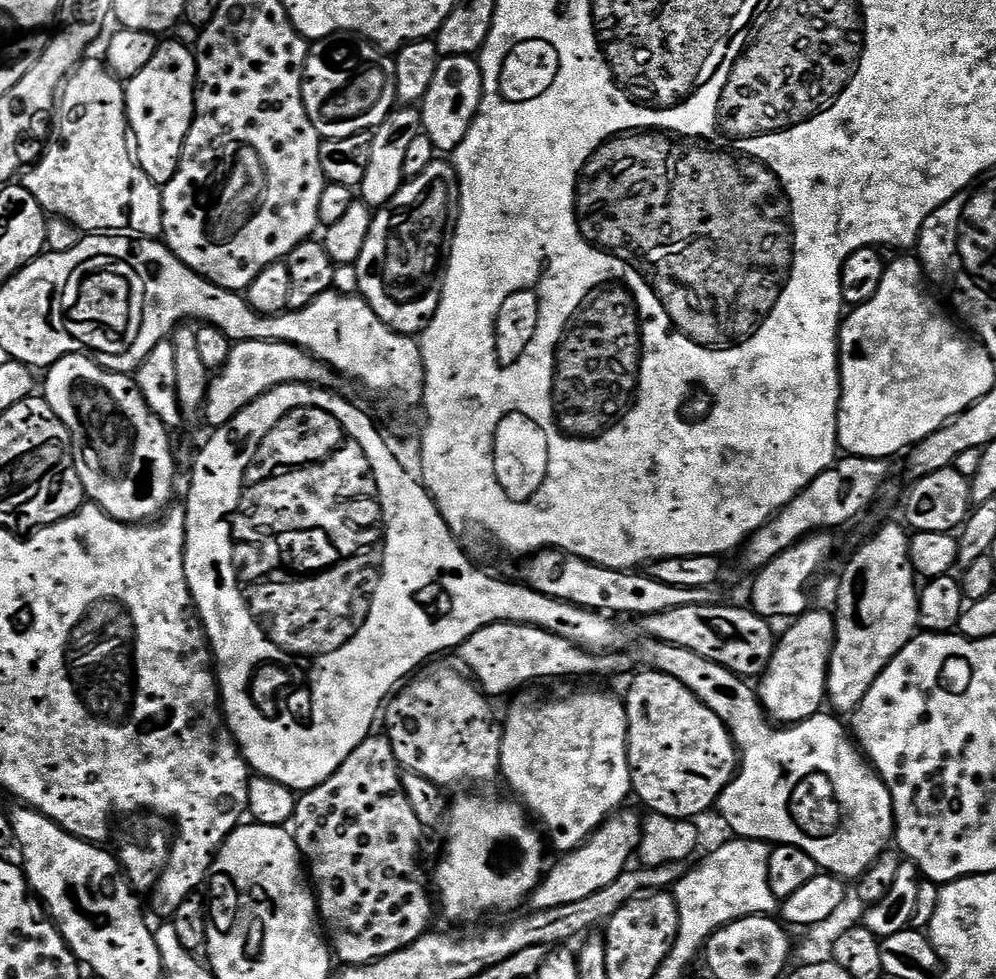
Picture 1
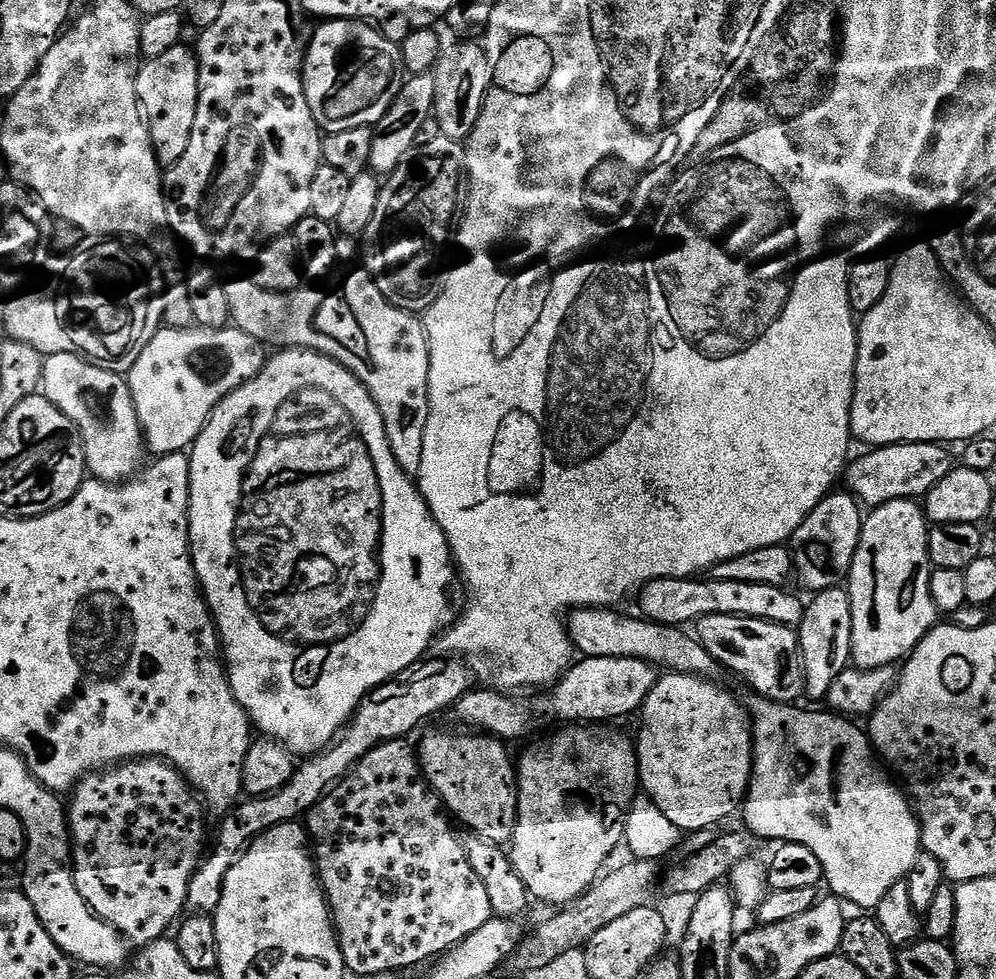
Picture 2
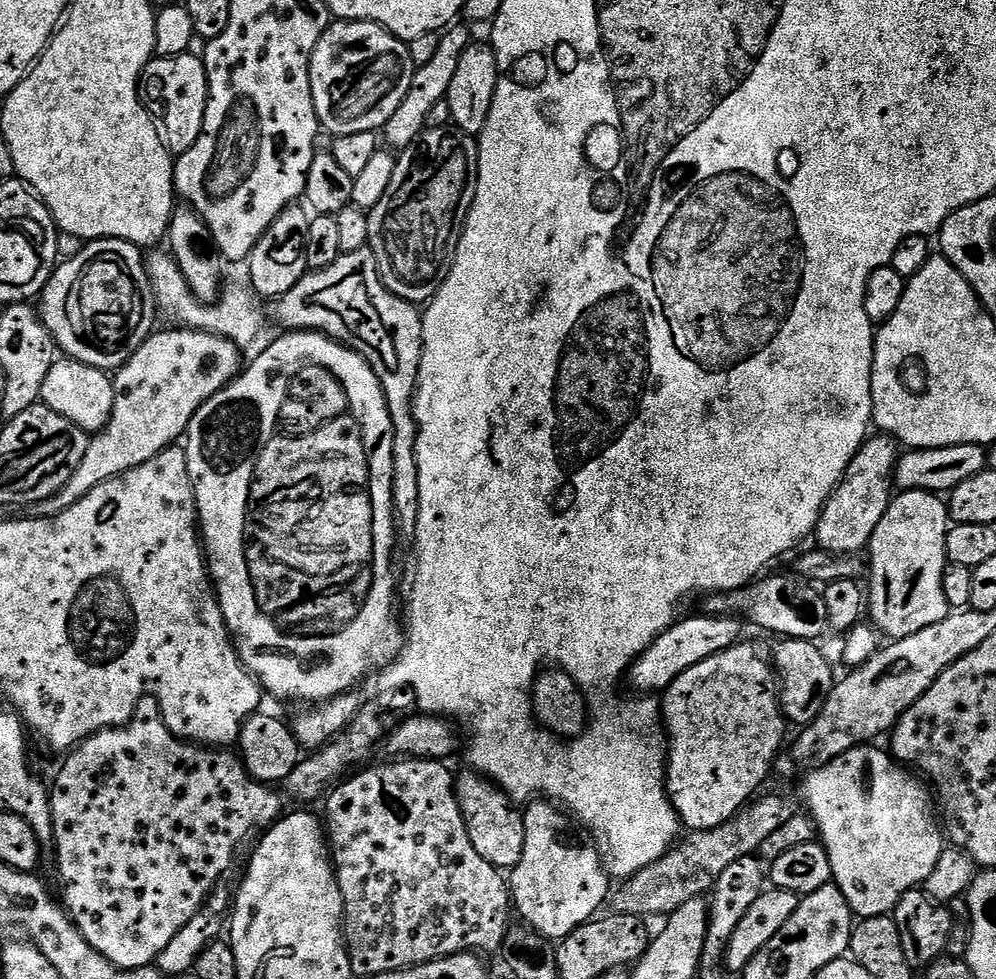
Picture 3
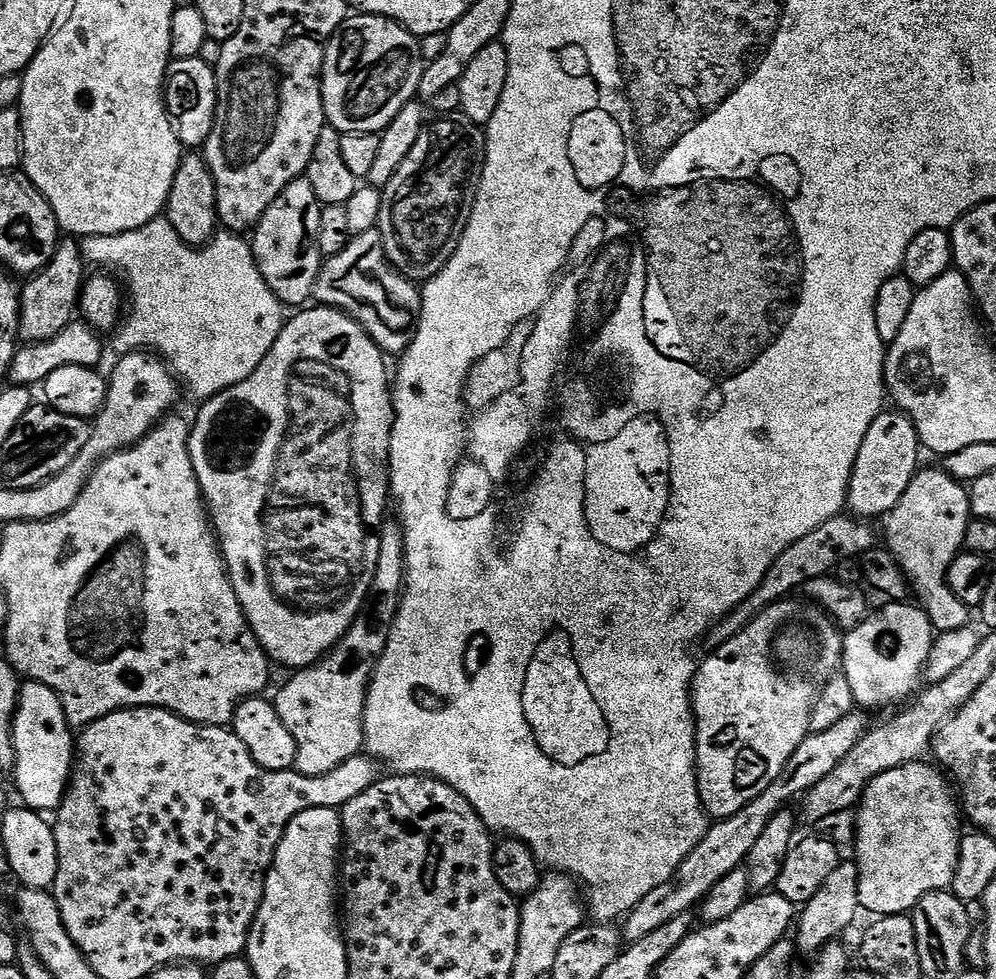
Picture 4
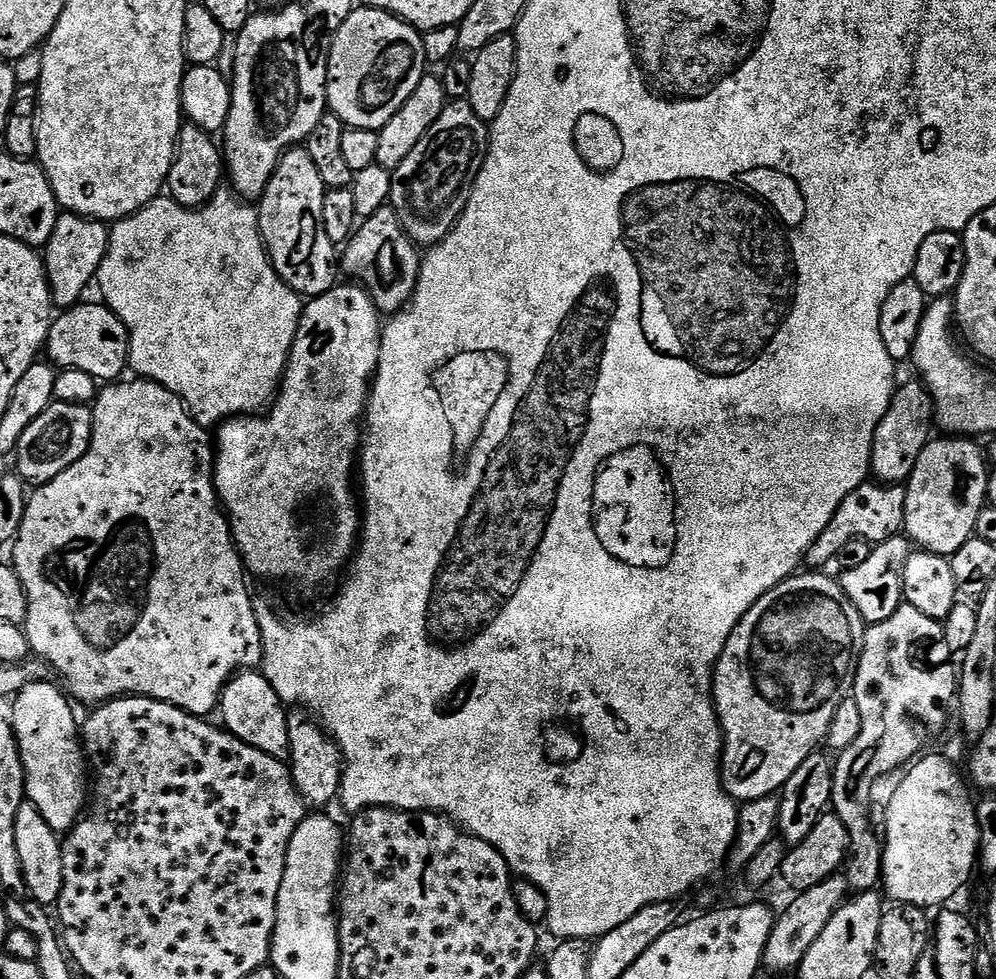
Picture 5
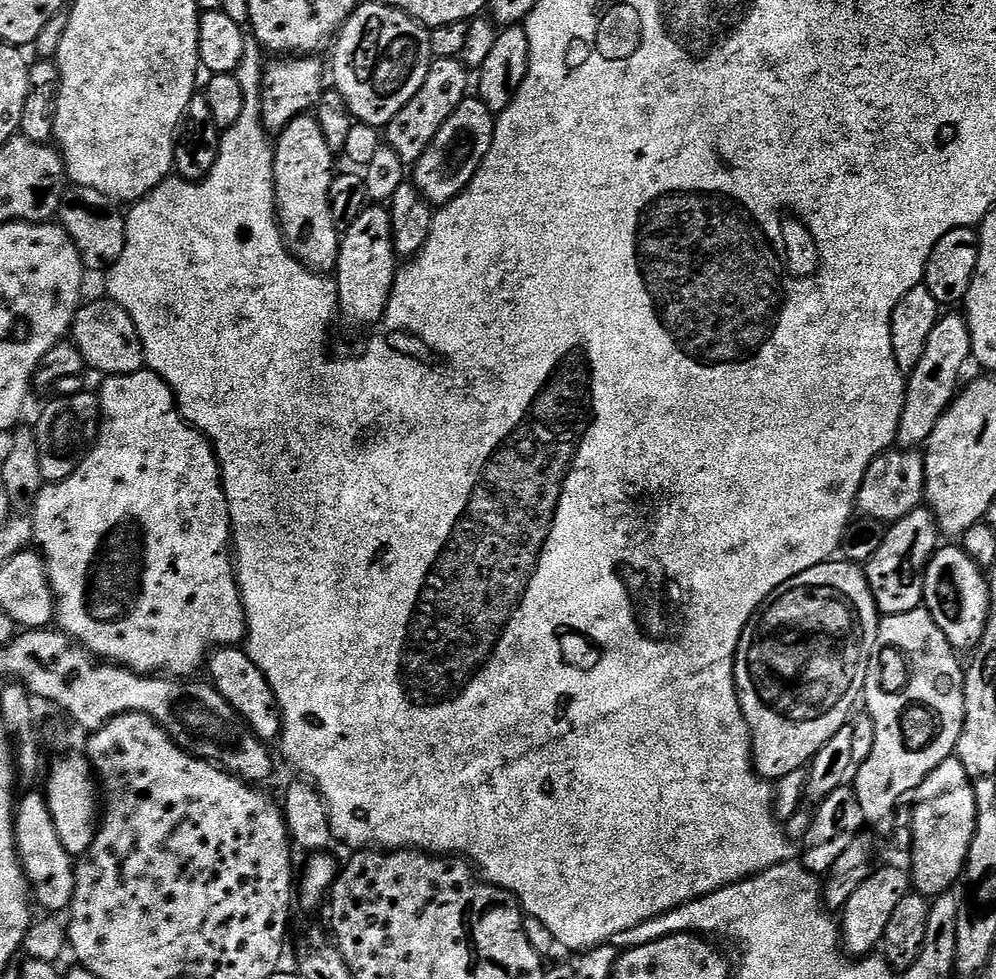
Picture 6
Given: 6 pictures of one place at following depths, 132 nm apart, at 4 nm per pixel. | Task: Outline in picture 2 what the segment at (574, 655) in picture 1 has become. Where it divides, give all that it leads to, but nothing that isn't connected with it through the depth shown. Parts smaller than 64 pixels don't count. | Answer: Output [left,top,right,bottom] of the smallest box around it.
[187,658,473,914]

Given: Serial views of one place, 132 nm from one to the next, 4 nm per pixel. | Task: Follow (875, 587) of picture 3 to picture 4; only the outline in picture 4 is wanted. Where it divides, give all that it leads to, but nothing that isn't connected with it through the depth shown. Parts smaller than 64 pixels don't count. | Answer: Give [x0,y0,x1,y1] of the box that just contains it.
[886,467,973,633]

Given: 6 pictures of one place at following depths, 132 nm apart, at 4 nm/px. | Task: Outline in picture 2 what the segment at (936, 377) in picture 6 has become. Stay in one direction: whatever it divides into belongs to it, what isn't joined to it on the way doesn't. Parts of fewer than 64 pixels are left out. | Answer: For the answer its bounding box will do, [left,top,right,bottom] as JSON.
[790,491,865,594]

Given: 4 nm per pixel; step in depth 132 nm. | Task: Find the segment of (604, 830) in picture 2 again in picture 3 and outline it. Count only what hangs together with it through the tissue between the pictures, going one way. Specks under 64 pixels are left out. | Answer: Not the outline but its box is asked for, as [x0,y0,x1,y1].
[510,802,610,942]

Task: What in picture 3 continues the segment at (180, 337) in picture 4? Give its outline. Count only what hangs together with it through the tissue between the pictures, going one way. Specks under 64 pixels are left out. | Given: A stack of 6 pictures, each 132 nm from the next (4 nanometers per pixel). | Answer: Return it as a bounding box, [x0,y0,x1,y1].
[146,251,260,346]

